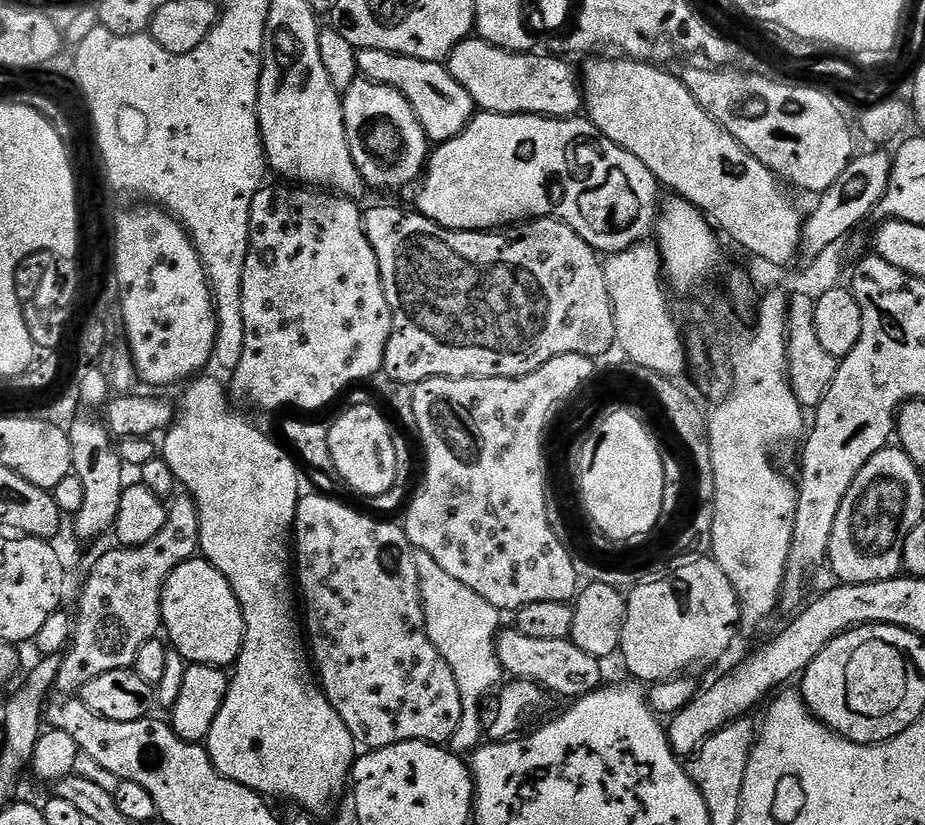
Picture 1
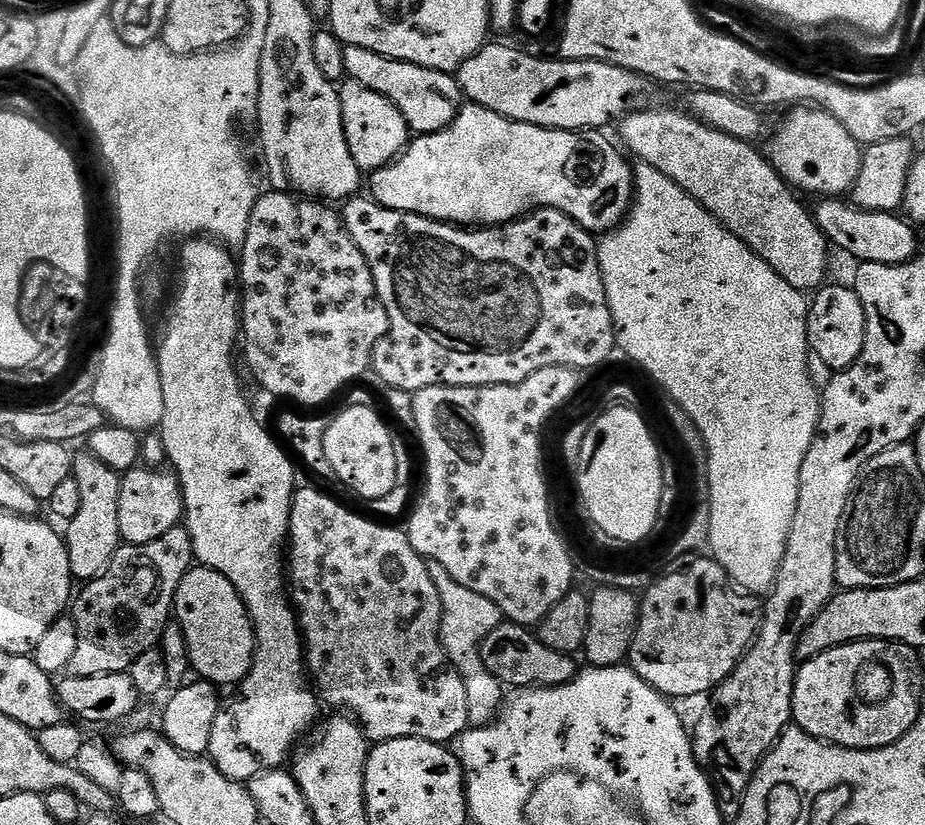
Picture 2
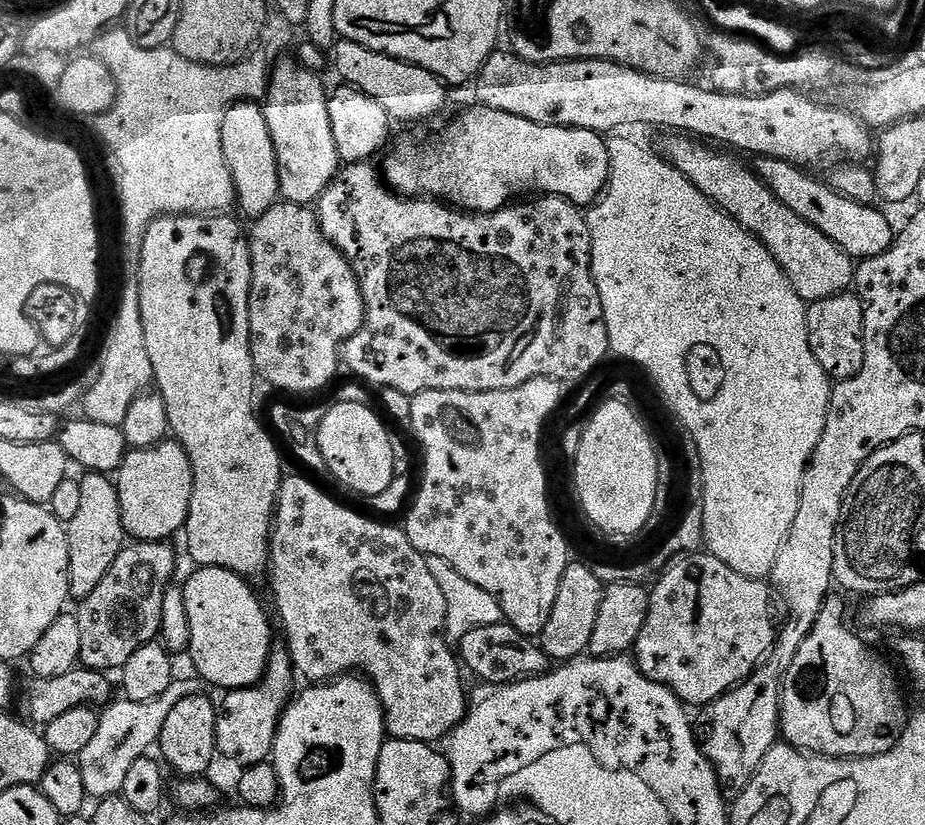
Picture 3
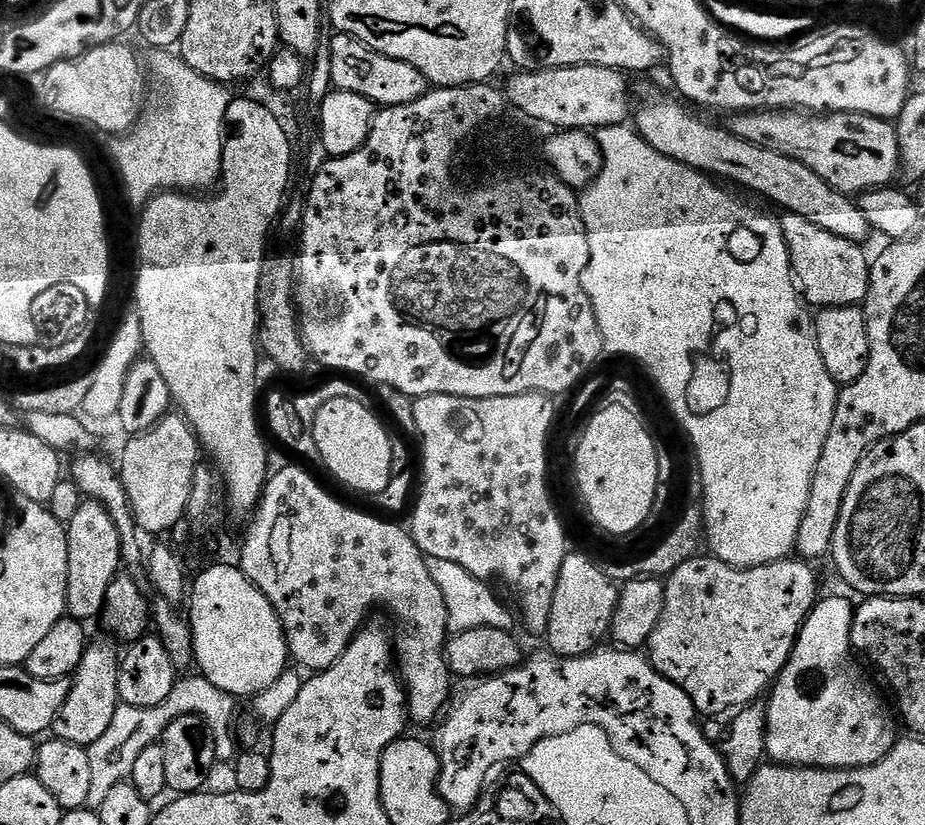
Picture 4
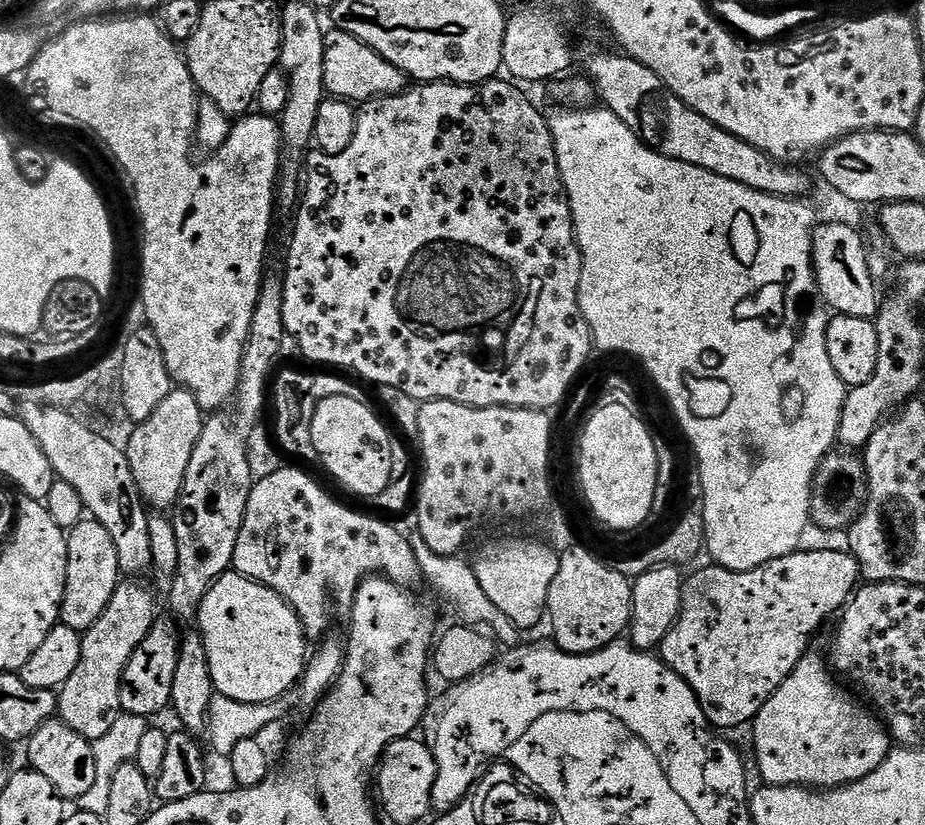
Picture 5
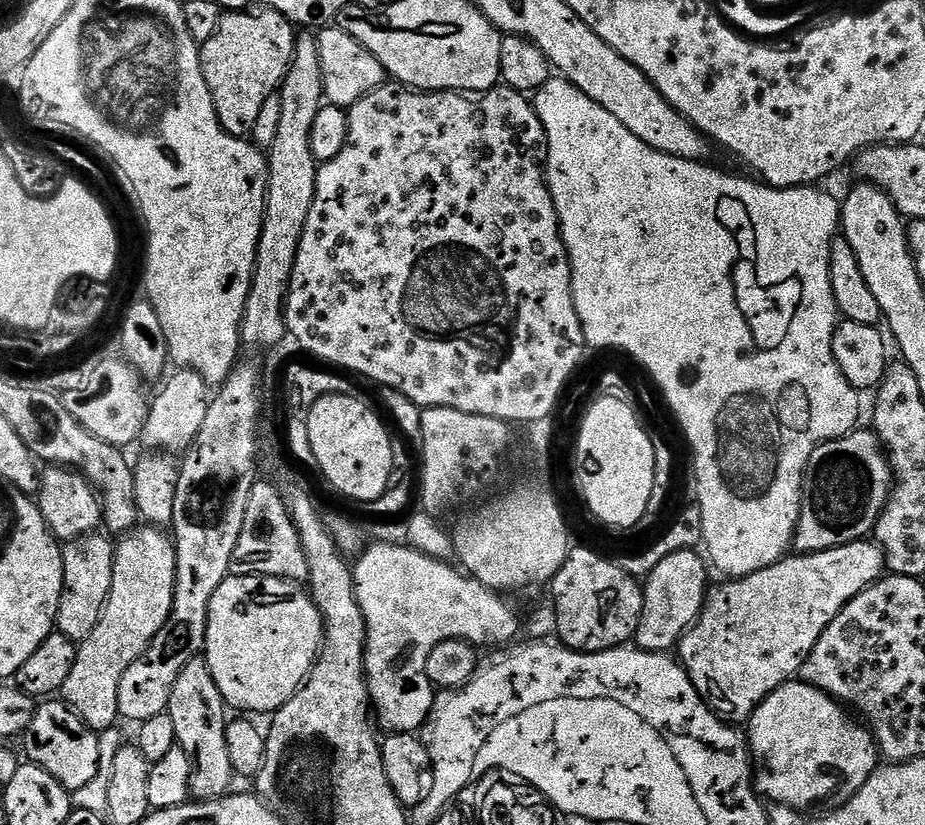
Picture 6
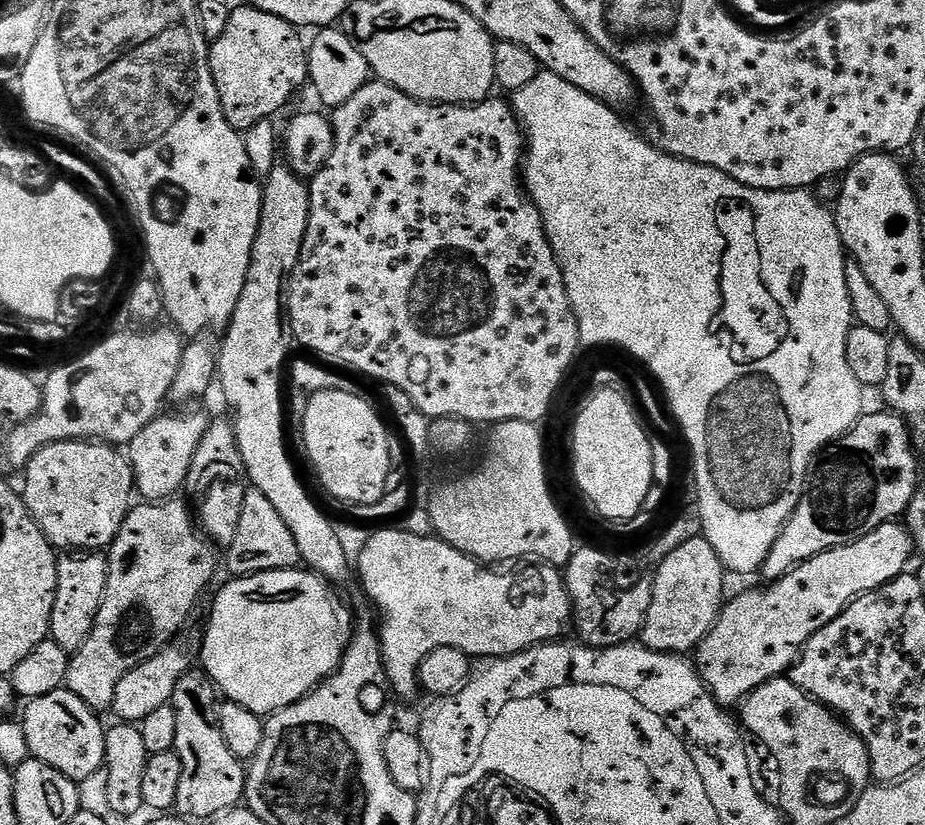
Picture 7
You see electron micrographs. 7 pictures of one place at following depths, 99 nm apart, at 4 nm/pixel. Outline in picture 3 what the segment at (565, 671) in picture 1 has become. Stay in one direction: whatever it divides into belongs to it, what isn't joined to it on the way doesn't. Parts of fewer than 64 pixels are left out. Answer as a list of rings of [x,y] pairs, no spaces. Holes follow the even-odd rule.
[[[507,622],[470,630],[470,634],[466,634],[466,638],[462,638],[458,642],[458,656],[463,667],[467,671],[469,668],[477,676],[477,681],[485,684],[512,684],[515,680],[526,680],[530,676],[542,676],[550,668],[548,655],[540,649],[539,643],[533,637],[523,636],[518,629]]]

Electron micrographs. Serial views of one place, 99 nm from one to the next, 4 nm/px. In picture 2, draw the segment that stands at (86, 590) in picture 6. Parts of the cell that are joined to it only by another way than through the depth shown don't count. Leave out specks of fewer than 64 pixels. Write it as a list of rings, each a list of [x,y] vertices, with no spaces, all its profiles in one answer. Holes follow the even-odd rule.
[[[84,450],[72,461],[72,477],[80,487],[82,503],[78,514],[67,521],[66,543],[70,554],[70,570],[77,581],[87,582],[100,575],[104,567],[114,558],[116,549],[120,547],[120,527],[118,526],[118,494],[120,493],[121,473],[112,469]]]

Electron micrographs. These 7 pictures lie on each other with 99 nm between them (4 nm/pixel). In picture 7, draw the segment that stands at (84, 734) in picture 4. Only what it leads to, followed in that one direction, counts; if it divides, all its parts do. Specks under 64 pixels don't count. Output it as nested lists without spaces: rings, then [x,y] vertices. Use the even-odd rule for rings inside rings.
[[[169,498],[163,502],[137,503],[122,522],[116,540],[107,549],[108,577],[104,601],[98,610],[94,630],[90,630],[90,638],[86,638],[77,652],[71,653],[66,681],[68,691],[78,694],[78,698],[82,698],[82,702],[97,714],[111,709],[114,690],[129,670],[154,658],[154,654],[181,635],[183,624],[191,618],[196,603],[203,598],[216,572],[216,556],[208,549],[209,541],[198,531],[189,505],[181,500]]]

